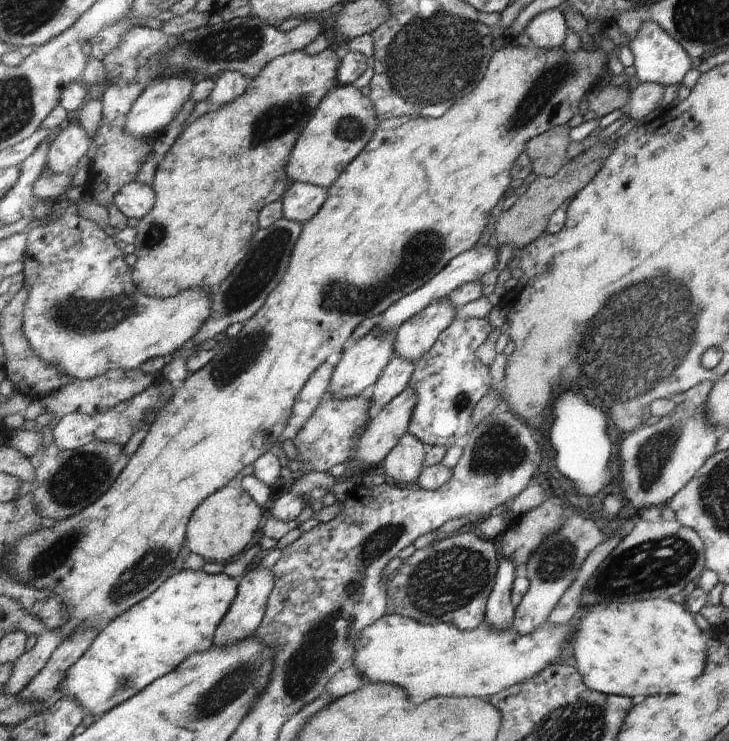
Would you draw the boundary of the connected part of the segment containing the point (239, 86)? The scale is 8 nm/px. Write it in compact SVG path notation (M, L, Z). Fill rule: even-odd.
M227 71L213 79L213 89L210 94L209 106L218 109L225 103L239 98L249 86L250 78L237 71Z

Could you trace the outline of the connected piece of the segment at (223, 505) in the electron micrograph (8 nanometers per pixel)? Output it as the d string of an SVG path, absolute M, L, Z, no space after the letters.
M229 485L207 497L190 518L185 545L206 561L230 562L253 542L265 509L239 485Z

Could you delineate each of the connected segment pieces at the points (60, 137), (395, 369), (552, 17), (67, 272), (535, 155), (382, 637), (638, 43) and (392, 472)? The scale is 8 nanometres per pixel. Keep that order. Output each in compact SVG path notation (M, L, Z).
M79 123L66 124L51 140L48 171L65 175L90 152L90 135Z
M395 355L382 377L370 389L372 407L370 416L372 421L387 404L397 398L407 387L411 386L410 380L414 373L415 364Z
M549 9L538 14L524 32L535 47L554 49L565 44L569 30L561 11Z
M63 201L56 208L60 208L62 213L57 220L50 220L49 214L47 219L41 220L38 223L32 223L29 226L27 241L27 252L25 253L24 270L25 276L24 285L30 287L30 297L26 304L24 312L24 331L31 346L35 352L50 365L55 365L61 372L69 375L73 379L92 379L107 374L110 370L133 370L139 369L140 366L152 358L167 356L181 350L186 344L195 338L195 335L202 329L202 326L211 318L213 314L212 294L207 293L202 288L187 289L182 293L176 294L174 297L157 298L150 297L140 292L139 287L135 284L133 278L132 267L123 260L126 254L123 249L115 246L113 237L105 233L97 224L89 219L85 219L79 215L79 208L74 203Z
M566 124L552 128L528 142L526 154L537 177L554 177L563 166L566 166L567 150L569 150L569 144L572 142L569 128Z
M386 614L362 630L351 666L369 683L403 687L411 702L419 704L437 696L487 699L553 664L561 652L566 653L563 644L569 634L568 624L545 624L533 634L520 635L513 628L497 631L484 624L474 631L464 631L447 623L426 625L409 617Z
M653 20L642 22L638 33L630 40L629 48L633 55L632 67L635 71L633 83L657 83L664 88L670 84L681 84L685 72L691 68L690 56Z
M408 432L387 455L381 466L385 474L397 483L417 483L422 475L421 471L426 466L427 453L431 449L431 445L421 442L419 438Z

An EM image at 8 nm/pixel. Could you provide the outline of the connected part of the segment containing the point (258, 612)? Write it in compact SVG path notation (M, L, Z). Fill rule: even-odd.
M259 564L247 574L241 576L239 578L238 597L235 598L233 606L229 609L226 616L223 617L223 620L215 633L215 647L234 645L235 643L245 641L251 635L256 634L266 616L268 602L270 601L271 593L274 592L274 588L275 575L273 574L272 569L268 569L265 565Z

